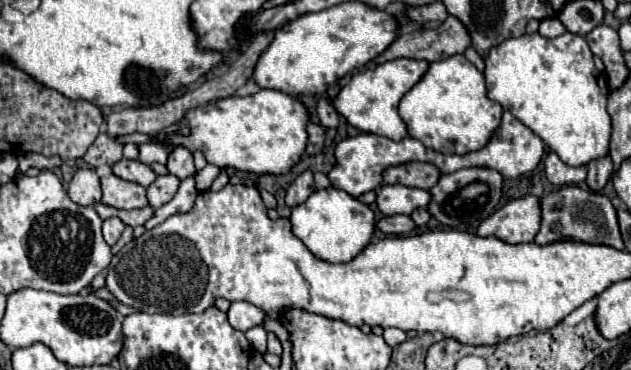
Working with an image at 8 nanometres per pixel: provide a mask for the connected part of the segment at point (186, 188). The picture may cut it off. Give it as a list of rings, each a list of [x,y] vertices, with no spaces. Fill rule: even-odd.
[[[189,176],[189,178],[181,180],[181,186],[179,186],[175,198],[173,198],[171,202],[163,204],[161,208],[157,208],[157,210],[155,210],[155,216],[145,222],[145,228],[151,230],[151,228],[155,228],[157,224],[165,222],[169,216],[191,210],[191,206],[193,206],[193,202],[195,202],[197,194],[199,194],[199,190],[195,188],[195,176]]]

